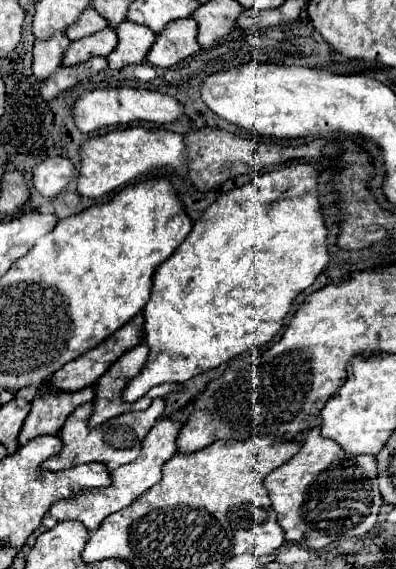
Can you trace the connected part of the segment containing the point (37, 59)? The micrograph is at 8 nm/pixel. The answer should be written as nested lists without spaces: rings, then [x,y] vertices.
[[[54,32],[48,40],[36,40],[34,42],[34,76],[38,80],[46,80],[62,60],[64,50],[68,48],[70,40],[64,36],[64,32]]]

